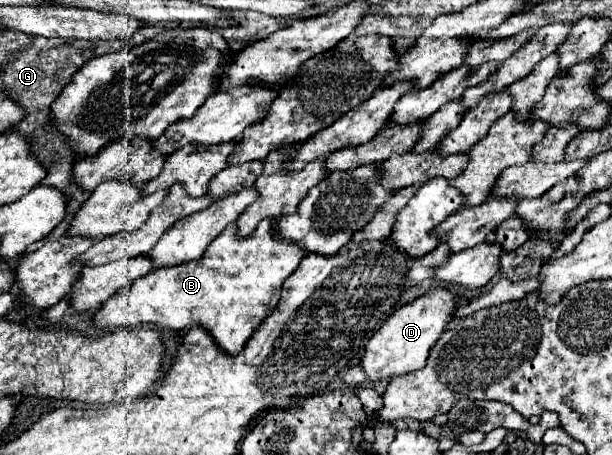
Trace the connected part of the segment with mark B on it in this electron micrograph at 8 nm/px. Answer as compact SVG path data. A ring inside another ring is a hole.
M270 220L260 222L258 228L244 238L236 238L236 226L230 224L220 236L216 236L212 240L212 244L206 248L202 260L186 262L180 266L164 268L164 270L154 270L154 272L138 278L132 286L118 290L114 296L102 304L100 310L96 310L94 324L100 330L134 328L138 324L156 324L162 330L184 332L190 328L190 322L194 322L200 328L208 330L208 334L222 348L222 352L236 356L242 352L248 338L256 330L256 326L272 312L272 306L276 306L276 302L280 300L284 280L296 270L296 266L300 264L302 258L304 258L304 252L298 246L278 244L278 240L274 240L270 236Z

